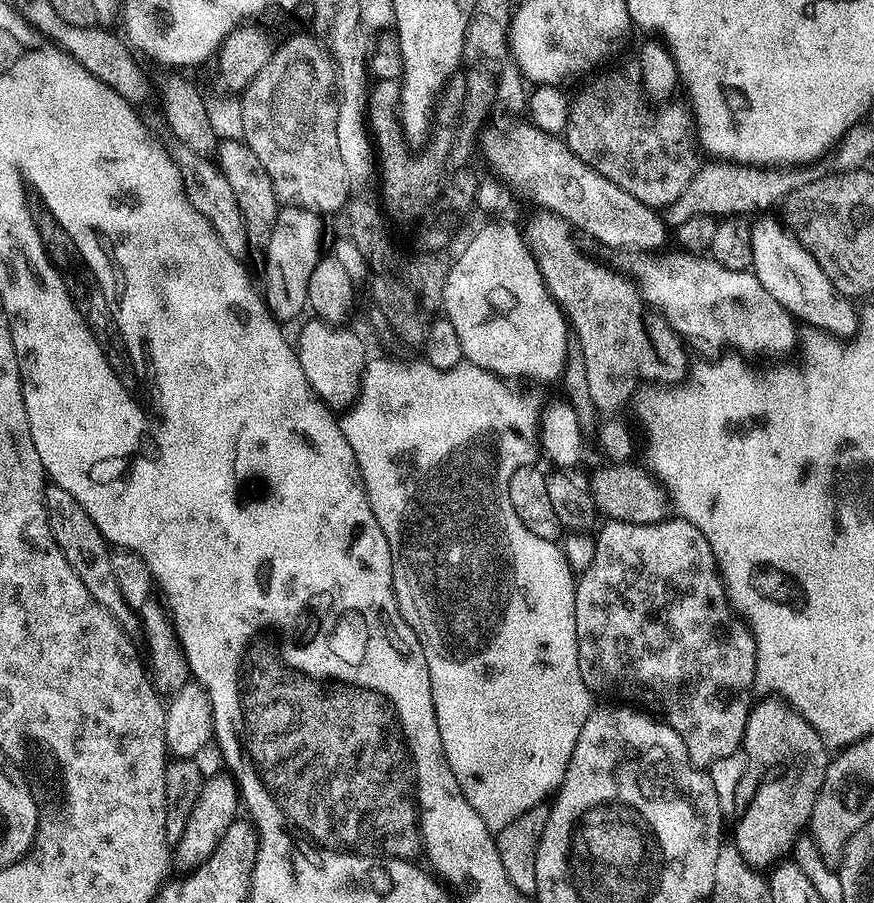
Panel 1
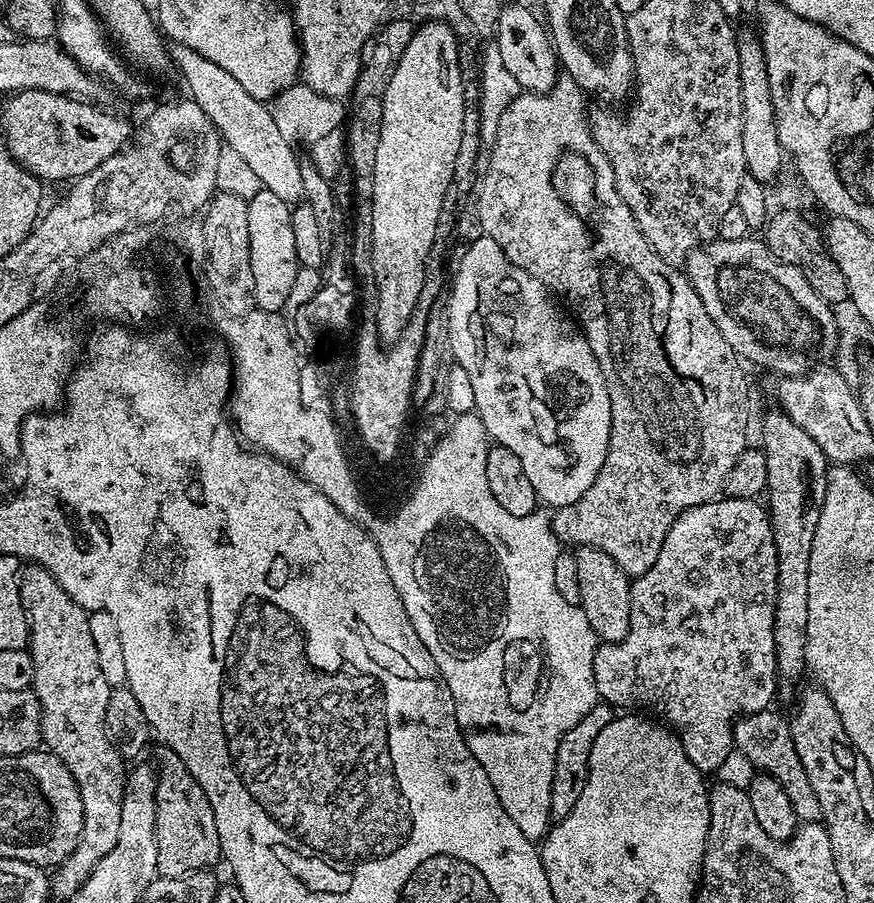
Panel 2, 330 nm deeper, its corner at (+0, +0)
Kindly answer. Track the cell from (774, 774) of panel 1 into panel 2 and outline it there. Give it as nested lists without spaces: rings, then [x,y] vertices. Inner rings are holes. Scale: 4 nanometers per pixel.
[[[779,410],[768,412],[764,416],[764,444],[762,451],[766,458],[766,511],[772,521],[774,546],[778,558],[778,578],[776,579],[776,605],[774,606],[774,646],[776,647],[776,679],[781,697],[788,696],[801,683],[804,672],[806,676],[806,626],[810,618],[810,546],[814,546],[814,530],[818,526],[820,511],[826,498],[828,470],[830,461],[827,454],[798,426],[793,420]]]

